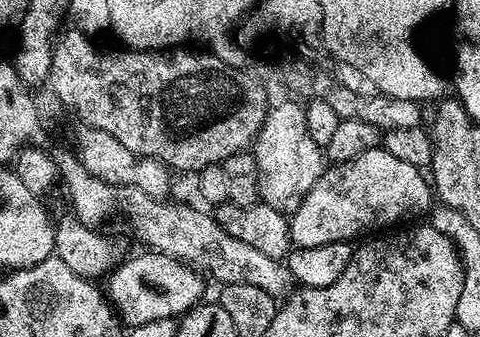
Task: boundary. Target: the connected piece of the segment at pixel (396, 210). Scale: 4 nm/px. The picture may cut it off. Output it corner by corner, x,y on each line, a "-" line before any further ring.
371,148
348,164
336,164
320,174
316,184
294,205
295,213
290,213
291,243
304,248
338,240
351,242
358,232
395,224
414,212
426,213
432,204
433,188
421,169
393,158
385,150

